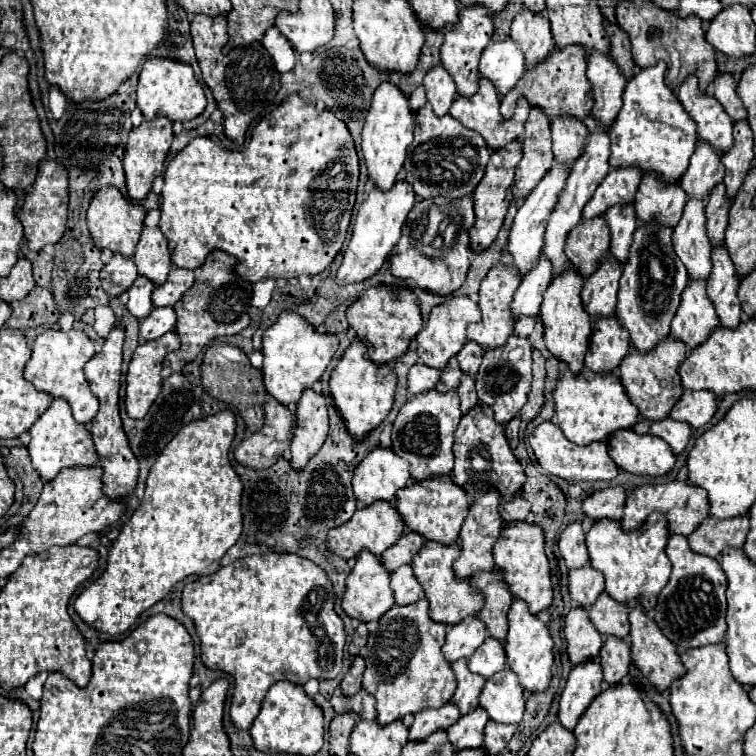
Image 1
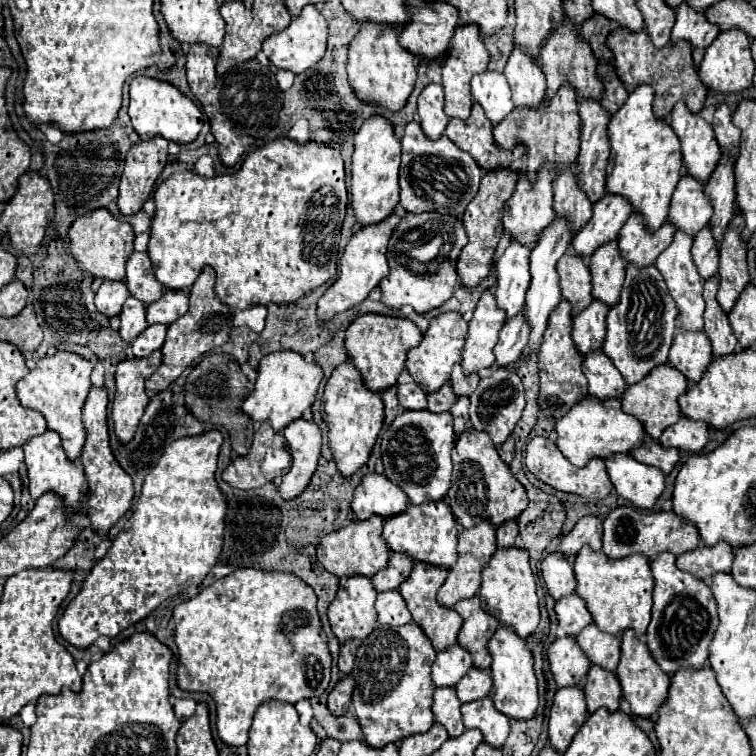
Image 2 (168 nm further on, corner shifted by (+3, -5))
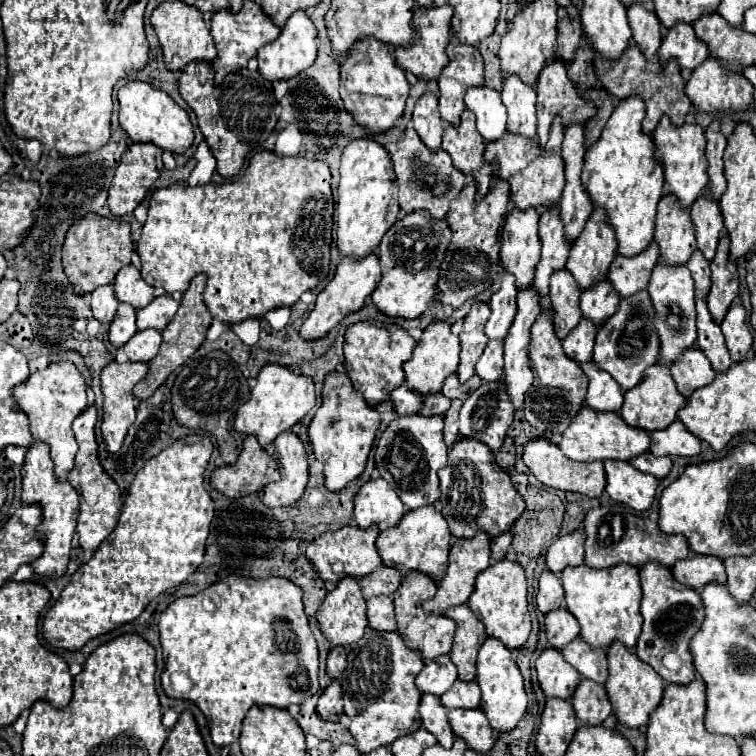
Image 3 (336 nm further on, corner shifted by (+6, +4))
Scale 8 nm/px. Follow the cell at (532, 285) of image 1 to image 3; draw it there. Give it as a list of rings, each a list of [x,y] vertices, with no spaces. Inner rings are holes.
[[[489,340],[475,370],[483,382],[493,382],[503,376],[503,340]]]

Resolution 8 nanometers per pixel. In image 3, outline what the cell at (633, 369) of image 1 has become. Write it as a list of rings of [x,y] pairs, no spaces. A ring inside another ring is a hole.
[[[655,364],[655,366],[649,366],[641,378],[641,382],[637,386],[633,386],[631,390],[625,390],[623,394],[623,406],[621,406],[621,418],[631,424],[631,426],[639,426],[639,428],[645,428],[645,430],[663,430],[667,428],[675,418],[677,418],[677,412],[679,408],[685,406],[685,398],[683,394],[679,394],[671,374],[669,374],[669,368],[665,364]]]

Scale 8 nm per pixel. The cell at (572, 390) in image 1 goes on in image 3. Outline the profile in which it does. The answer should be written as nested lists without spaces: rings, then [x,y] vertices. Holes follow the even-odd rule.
[[[583,404],[579,414],[575,414],[567,430],[561,434],[561,438],[563,438],[559,444],[561,452],[567,458],[577,462],[593,462],[593,460],[607,460],[607,458],[631,460],[643,454],[645,450],[649,450],[649,442],[651,442],[647,430],[625,424],[617,412],[597,412],[591,410],[587,404]]]

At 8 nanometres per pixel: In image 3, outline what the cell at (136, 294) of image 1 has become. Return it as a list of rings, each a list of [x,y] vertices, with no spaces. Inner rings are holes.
[[[121,302],[117,308],[117,316],[111,322],[109,328],[109,340],[113,346],[123,346],[133,334],[137,332],[137,324],[135,324],[135,308],[129,306],[127,302]]]

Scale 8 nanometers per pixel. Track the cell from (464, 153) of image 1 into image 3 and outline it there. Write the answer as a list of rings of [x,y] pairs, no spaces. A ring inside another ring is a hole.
[[[405,128],[403,138],[397,144],[397,152],[393,154],[393,168],[397,174],[399,188],[399,206],[405,212],[413,210],[429,210],[435,218],[445,218],[449,204],[459,196],[461,188],[467,184],[467,176],[455,168],[449,152],[445,150],[429,150],[419,134],[413,128]]]

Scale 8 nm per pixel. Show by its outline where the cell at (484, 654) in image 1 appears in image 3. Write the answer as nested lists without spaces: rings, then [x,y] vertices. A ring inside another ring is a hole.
[[[455,680],[455,684],[441,696],[441,702],[451,708],[477,708],[479,706],[479,686],[475,680],[463,682]]]

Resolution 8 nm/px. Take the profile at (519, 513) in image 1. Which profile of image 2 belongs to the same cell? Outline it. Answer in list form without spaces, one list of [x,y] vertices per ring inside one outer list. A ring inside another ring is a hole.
[[[508,521],[504,525],[500,525],[496,529],[496,539],[498,539],[498,549],[506,549],[506,547],[514,547],[518,537],[518,525],[516,521]]]

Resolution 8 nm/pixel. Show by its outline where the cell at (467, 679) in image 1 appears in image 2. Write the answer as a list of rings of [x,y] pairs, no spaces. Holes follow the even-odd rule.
[[[450,687],[436,689],[434,691],[434,703],[432,703],[434,723],[442,725],[448,731],[448,737],[458,737],[464,731],[462,715],[460,715],[460,701],[456,697],[456,691]]]

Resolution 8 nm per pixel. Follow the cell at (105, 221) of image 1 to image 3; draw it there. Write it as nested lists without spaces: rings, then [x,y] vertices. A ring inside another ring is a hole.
[[[87,214],[79,222],[75,222],[65,236],[63,242],[63,268],[75,286],[75,292],[85,294],[93,292],[97,286],[113,284],[115,274],[125,264],[131,264],[133,256],[133,240],[131,228],[123,220],[109,220],[99,214]]]

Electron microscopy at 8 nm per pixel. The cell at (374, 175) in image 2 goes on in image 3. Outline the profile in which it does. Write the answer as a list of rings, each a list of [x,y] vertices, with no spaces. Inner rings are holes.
[[[373,138],[351,140],[341,156],[341,182],[337,192],[337,242],[347,256],[363,256],[375,250],[383,234],[395,224],[399,202],[395,190],[395,170],[383,144]]]

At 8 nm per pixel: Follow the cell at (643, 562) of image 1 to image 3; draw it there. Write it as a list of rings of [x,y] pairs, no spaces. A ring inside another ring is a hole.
[[[617,564],[611,568],[591,566],[567,566],[561,572],[561,584],[565,588],[567,610],[579,620],[581,636],[591,646],[607,648],[613,640],[621,640],[625,646],[635,646],[641,634],[641,584],[637,566]]]

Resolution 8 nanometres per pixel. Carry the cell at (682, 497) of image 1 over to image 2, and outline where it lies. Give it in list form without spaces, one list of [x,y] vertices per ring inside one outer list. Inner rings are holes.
[[[618,507],[618,509],[612,509],[604,517],[602,551],[606,553],[608,559],[624,559],[634,553],[640,553],[652,561],[664,551],[674,553],[678,557],[678,555],[682,555],[682,551],[694,551],[694,547],[698,547],[698,543],[700,543],[698,531],[690,523],[682,521],[674,511],[640,513],[640,511],[632,511],[632,507]]]

